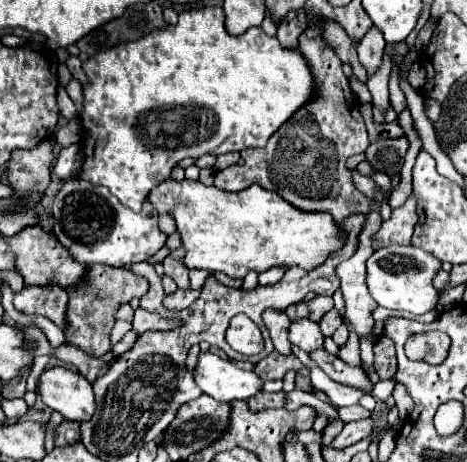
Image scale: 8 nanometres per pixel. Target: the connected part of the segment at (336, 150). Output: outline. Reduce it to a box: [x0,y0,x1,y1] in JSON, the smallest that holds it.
[215,28,373,222]

